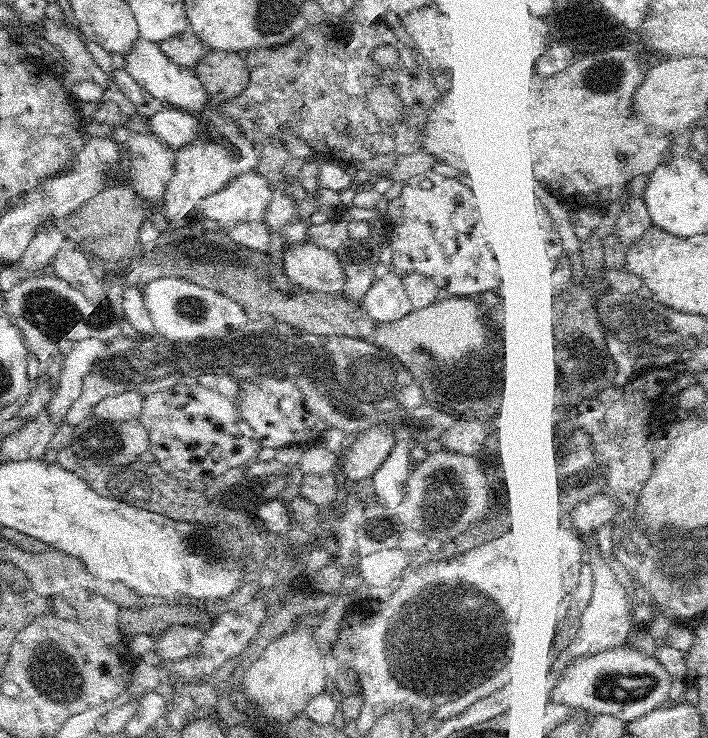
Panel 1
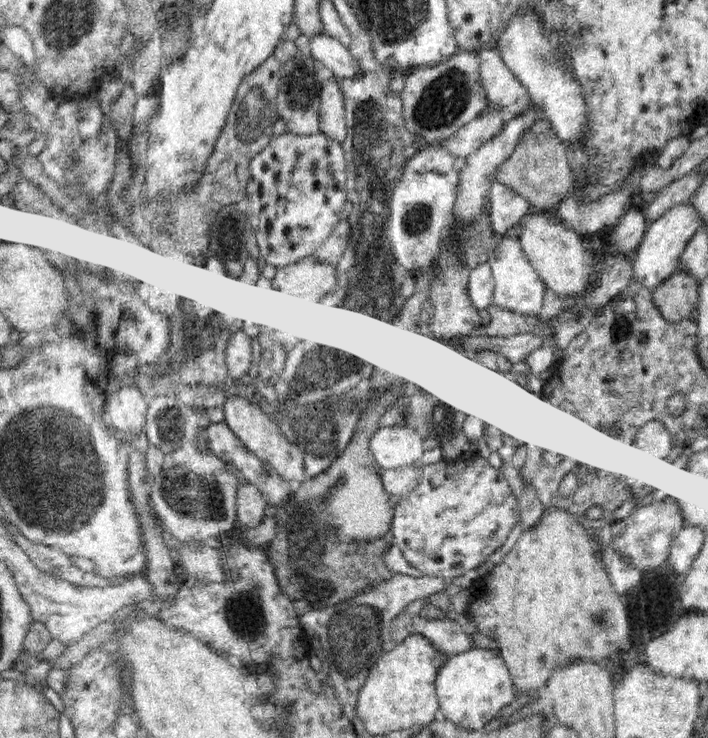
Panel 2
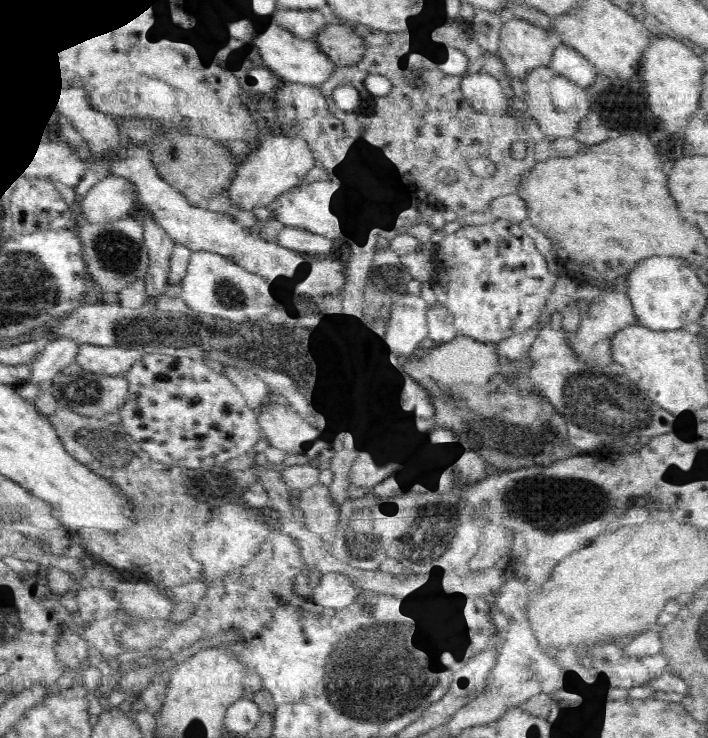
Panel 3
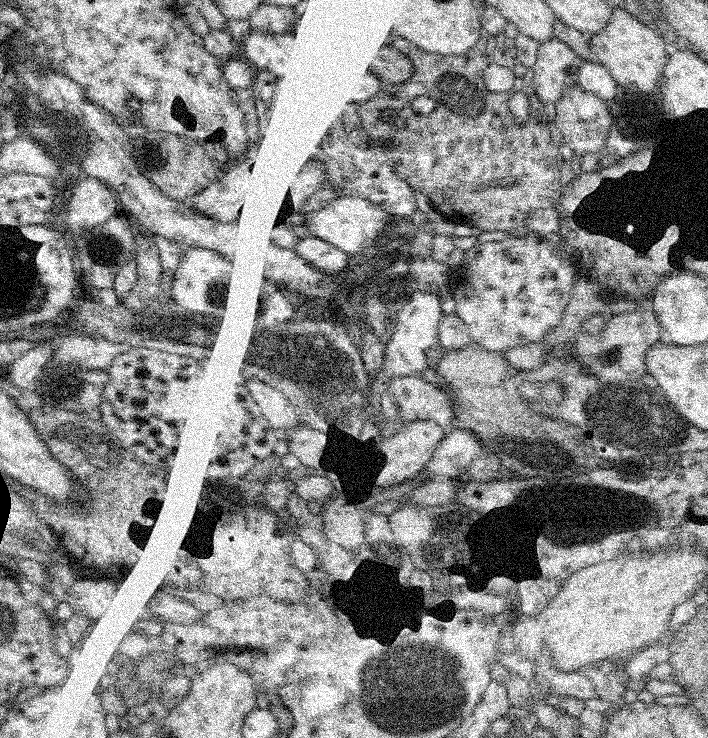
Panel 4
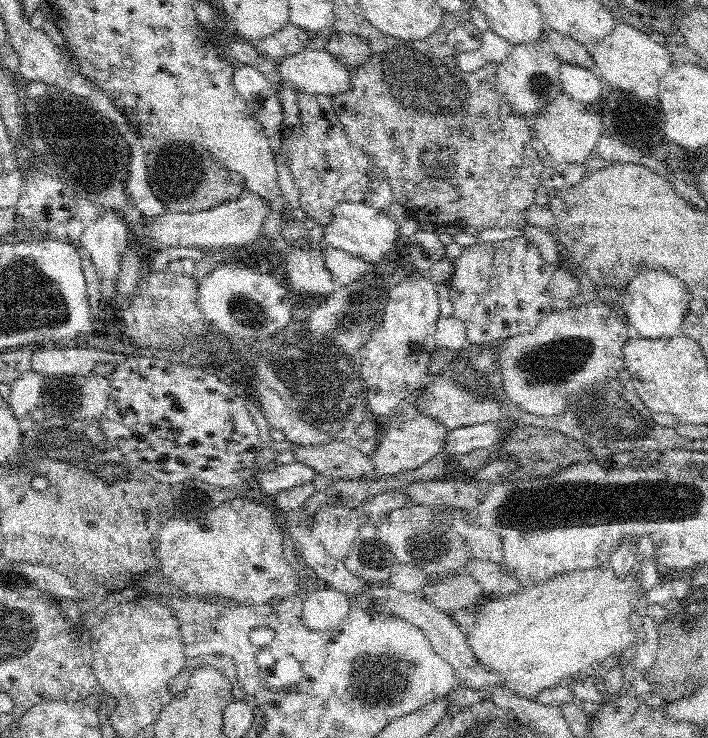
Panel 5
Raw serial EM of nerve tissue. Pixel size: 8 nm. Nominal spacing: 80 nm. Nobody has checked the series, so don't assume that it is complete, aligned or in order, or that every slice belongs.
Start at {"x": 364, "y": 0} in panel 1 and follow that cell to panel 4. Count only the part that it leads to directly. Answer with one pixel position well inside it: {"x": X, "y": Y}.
{"x": 555, "y": 67}

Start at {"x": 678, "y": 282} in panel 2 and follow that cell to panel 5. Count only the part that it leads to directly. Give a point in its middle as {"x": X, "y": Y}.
{"x": 353, "y": 51}

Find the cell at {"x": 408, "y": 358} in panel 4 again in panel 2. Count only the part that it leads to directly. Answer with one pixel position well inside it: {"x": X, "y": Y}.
{"x": 392, "y": 448}

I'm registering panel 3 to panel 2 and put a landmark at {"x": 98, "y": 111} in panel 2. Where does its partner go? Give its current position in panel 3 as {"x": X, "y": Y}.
{"x": 80, "y": 594}

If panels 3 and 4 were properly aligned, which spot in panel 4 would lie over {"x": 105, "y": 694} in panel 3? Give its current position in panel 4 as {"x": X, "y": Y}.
{"x": 117, "y": 699}

